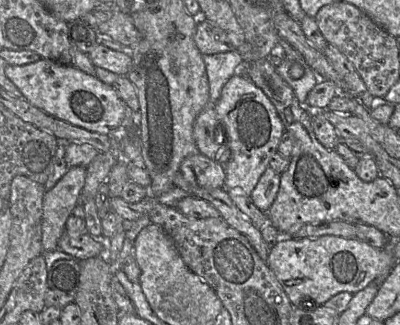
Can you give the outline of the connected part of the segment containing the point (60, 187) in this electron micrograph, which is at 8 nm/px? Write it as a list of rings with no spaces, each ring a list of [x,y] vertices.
[[[71,167],[53,188],[46,191],[43,198],[42,216],[42,246],[44,252],[51,252],[59,248],[58,243],[62,235],[66,232],[67,220],[76,205],[81,201],[86,173],[87,167]]]

